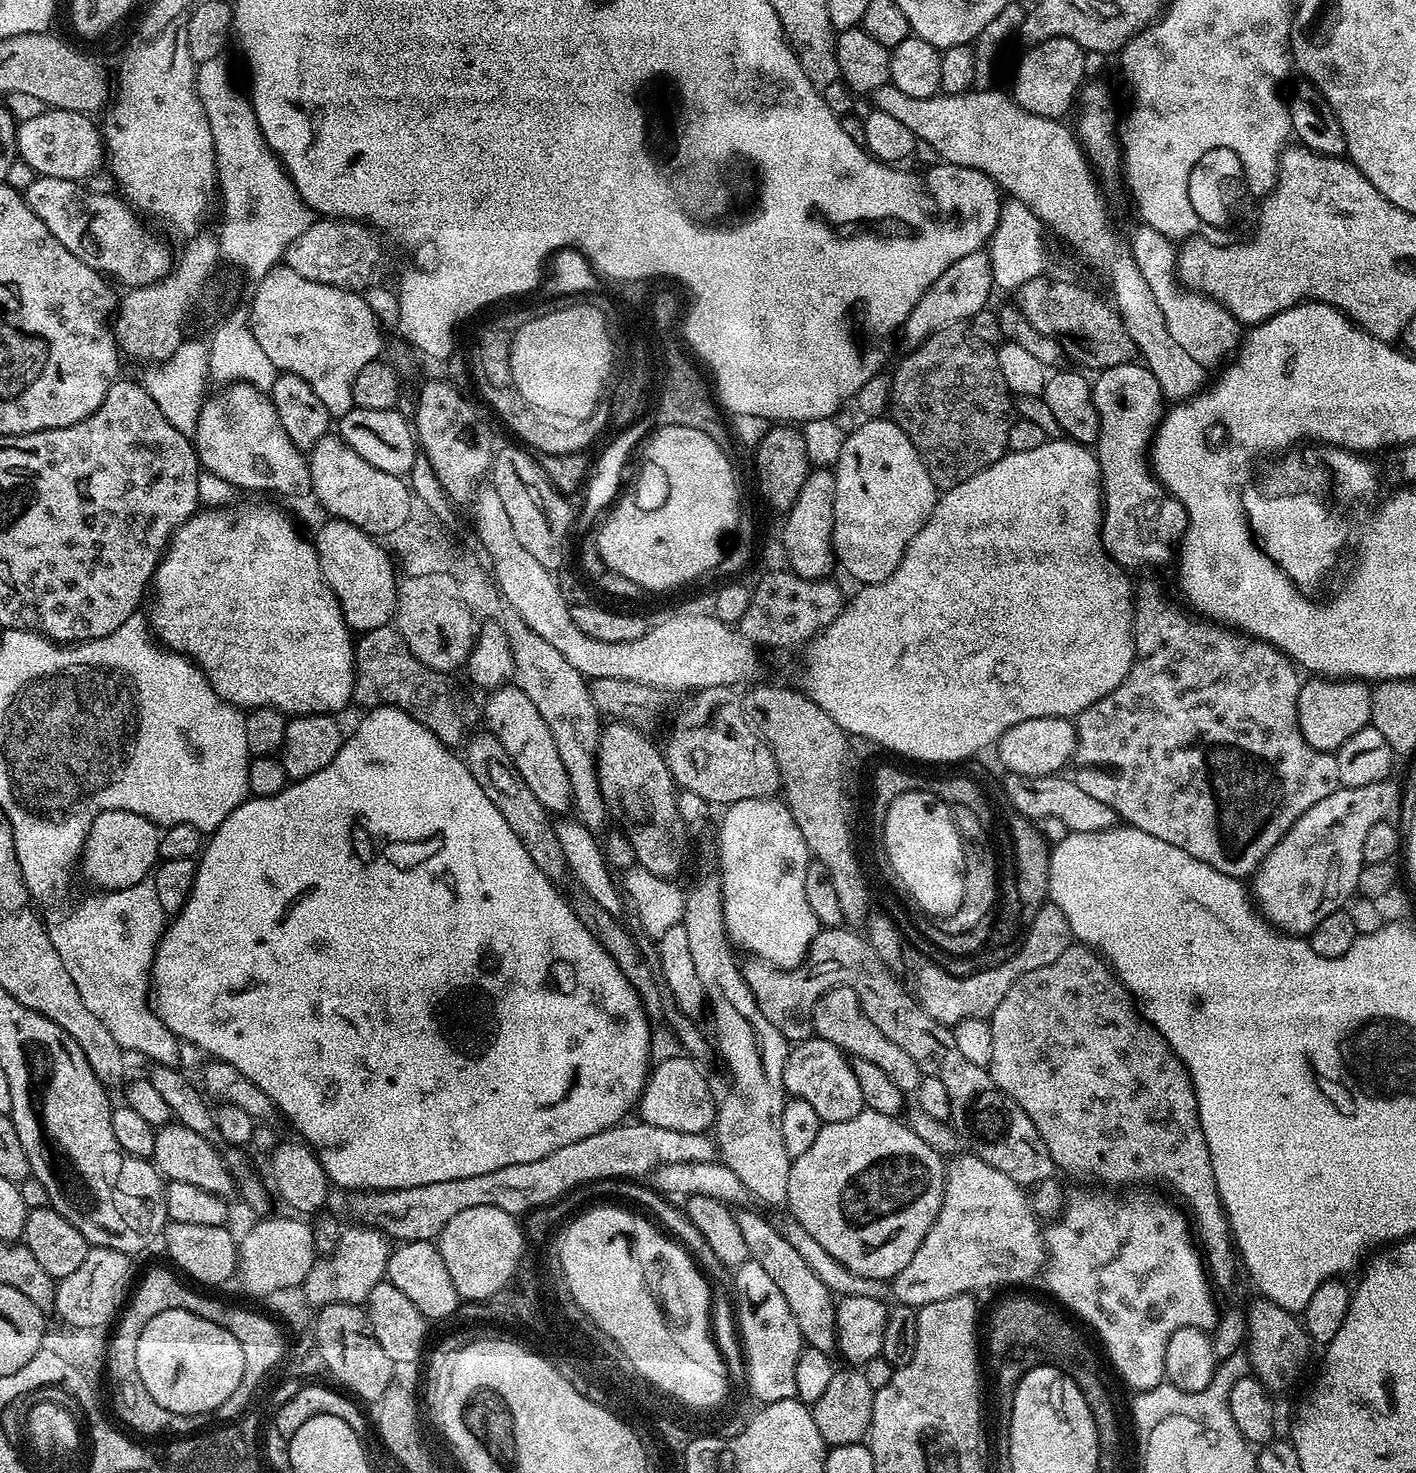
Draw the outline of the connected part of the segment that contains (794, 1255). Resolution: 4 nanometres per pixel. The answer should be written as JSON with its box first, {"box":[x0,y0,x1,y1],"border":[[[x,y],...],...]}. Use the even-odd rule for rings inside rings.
{"box":[736,1210,837,1354],"border":[[[748,1210],[736,1212],[736,1221],[738,1230],[742,1230],[742,1239],[746,1241],[748,1255],[754,1262],[758,1262],[758,1266],[762,1266],[762,1270],[766,1270],[766,1274],[770,1274],[770,1279],[778,1286],[778,1290],[782,1290],[782,1298],[786,1298],[786,1303],[790,1305],[790,1314],[794,1314],[794,1322],[798,1322],[798,1330],[805,1345],[829,1354],[835,1353],[837,1297],[826,1286],[826,1282],[822,1282],[822,1278],[810,1270],[810,1265],[804,1261],[802,1254],[790,1246],[783,1231],[777,1225],[775,1228],[763,1216],[763,1211],[744,1211]]]}

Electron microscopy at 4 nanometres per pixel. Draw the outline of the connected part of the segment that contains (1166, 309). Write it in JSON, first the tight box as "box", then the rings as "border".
{"box":[1128,225,1242,368],"border":[[[1139,225],[1137,229],[1128,245],[1142,273],[1142,278],[1149,283],[1151,293],[1154,294],[1155,301],[1162,309],[1170,338],[1173,338],[1174,342],[1190,355],[1190,358],[1205,368],[1210,368],[1212,364],[1236,350],[1242,338],[1239,321],[1216,300],[1210,299],[1204,293],[1185,288],[1179,282],[1176,274],[1178,250],[1172,240],[1158,233],[1158,230],[1154,230],[1153,227]]]}

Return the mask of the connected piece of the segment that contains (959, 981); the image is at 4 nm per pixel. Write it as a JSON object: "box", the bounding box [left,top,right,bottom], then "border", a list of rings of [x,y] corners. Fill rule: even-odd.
{"box":[906,902,1074,1026],"border":[[[1046,902],[1040,907],[1038,914],[1034,914],[1034,922],[1026,926],[1022,946],[1002,963],[993,968],[982,968],[970,976],[951,976],[946,969],[935,964],[935,959],[927,955],[912,954],[908,960],[906,984],[920,1009],[940,1024],[955,1026],[970,1018],[988,1020],[998,1002],[1006,998],[1006,990],[1015,980],[1022,978],[1022,974],[1030,970],[1042,970],[1042,966],[1050,966],[1050,962],[1059,958],[1073,943],[1074,937],[1065,914],[1054,903]]]}

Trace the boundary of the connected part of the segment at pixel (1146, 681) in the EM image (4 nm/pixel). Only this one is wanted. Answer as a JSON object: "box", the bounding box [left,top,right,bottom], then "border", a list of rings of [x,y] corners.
{"box":[1074,584,1341,878],"border":[[[1156,584],[1146,585],[1141,592],[1139,589],[1134,600],[1132,618],[1132,641],[1136,647],[1136,659],[1132,661],[1130,674],[1126,674],[1121,684],[1110,690],[1106,698],[1094,702],[1094,706],[1082,710],[1075,717],[1074,779],[1078,786],[1082,786],[1082,790],[1086,790],[1086,794],[1090,794],[1090,798],[1095,798],[1097,802],[1106,802],[1106,806],[1113,808],[1125,825],[1186,850],[1191,857],[1206,862],[1207,866],[1212,866],[1222,874],[1248,878],[1260,867],[1266,854],[1270,854],[1270,850],[1274,850],[1276,843],[1288,833],[1290,826],[1294,826],[1294,822],[1302,818],[1306,810],[1310,810],[1310,806],[1322,802],[1322,798],[1334,794],[1341,787],[1338,762],[1333,753],[1314,750],[1314,746],[1306,742],[1298,726],[1298,694],[1302,676],[1297,665],[1292,663],[1285,652],[1279,652],[1273,644],[1257,640],[1254,636],[1246,636],[1225,625],[1197,618],[1177,604],[1171,604],[1166,597],[1160,596],[1160,588]]]}

